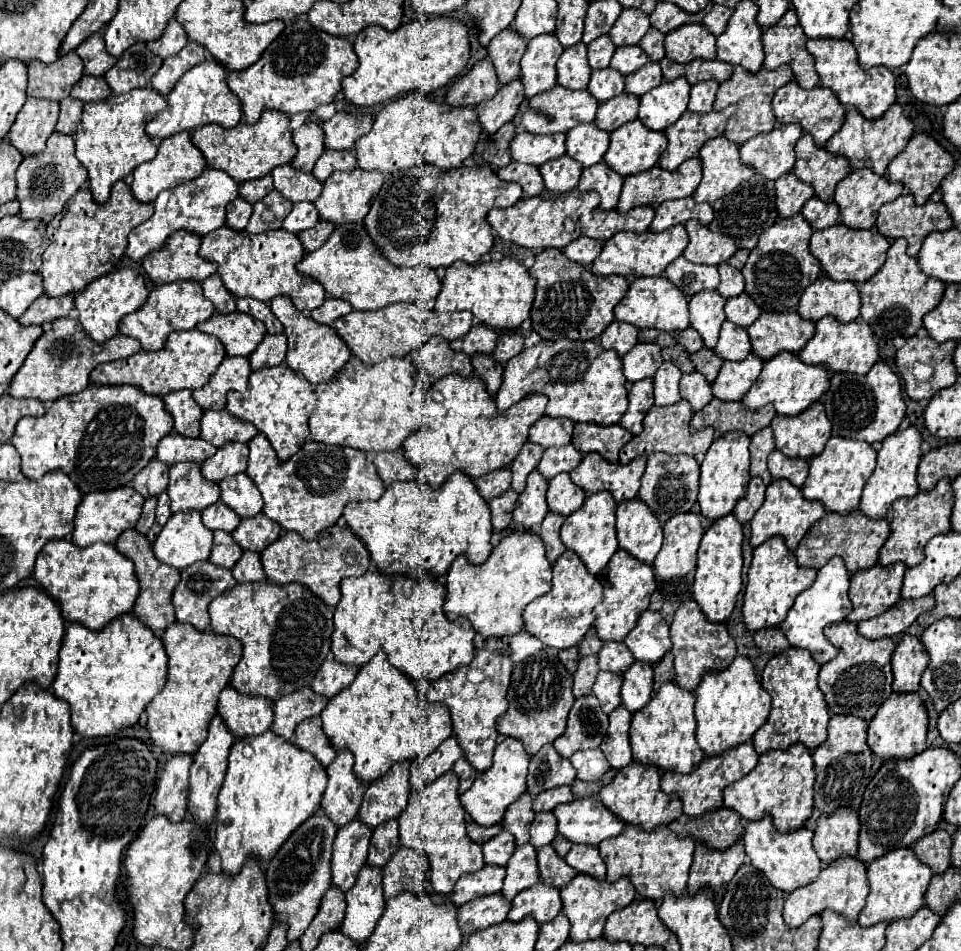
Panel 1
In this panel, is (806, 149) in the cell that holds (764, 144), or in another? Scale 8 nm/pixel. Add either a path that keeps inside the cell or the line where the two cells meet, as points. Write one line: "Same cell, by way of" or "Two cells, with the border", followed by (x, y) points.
Two cells, with the border (792, 172), (792, 168), (794, 167), (796, 161), (795, 145), (797, 144), (797, 141), (802, 137), (802, 134), (804, 133)

